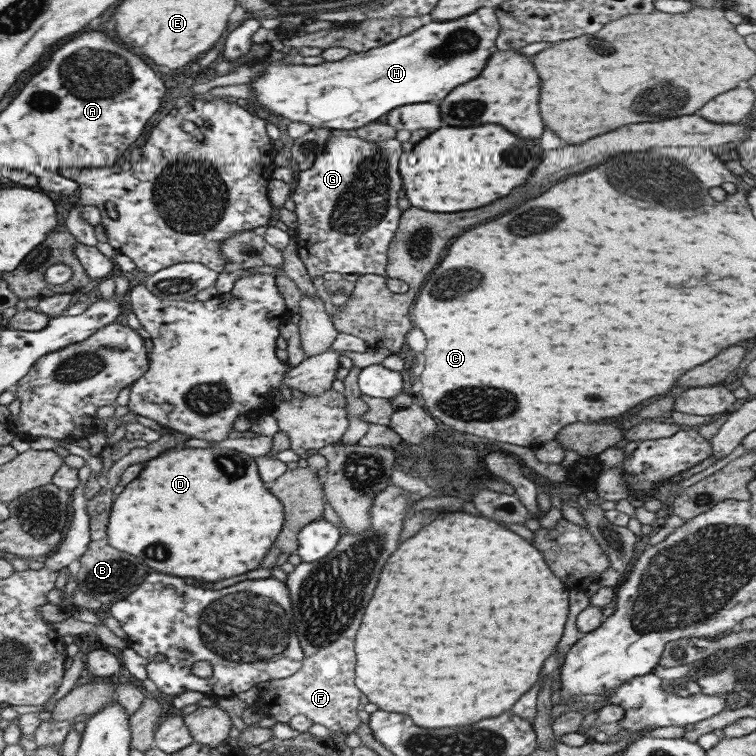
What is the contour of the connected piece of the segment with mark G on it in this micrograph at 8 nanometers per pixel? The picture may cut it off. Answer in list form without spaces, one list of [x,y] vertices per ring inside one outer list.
[[[353,133],[333,134],[325,141],[321,154],[312,161],[312,166],[297,173],[297,184],[288,198],[295,203],[297,257],[309,277],[322,276],[325,272],[383,275],[387,264],[386,252],[400,219],[397,192],[402,186],[398,171],[398,160],[402,154],[401,142],[395,137],[376,143]]]

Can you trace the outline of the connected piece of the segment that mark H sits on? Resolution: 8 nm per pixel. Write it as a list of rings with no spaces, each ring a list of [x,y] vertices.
[[[485,4],[467,16],[441,22],[430,21],[407,35],[393,39],[393,42],[370,48],[365,52],[351,52],[339,61],[323,61],[311,66],[299,61],[293,64],[269,62],[260,75],[247,83],[253,89],[253,98],[242,104],[252,112],[263,108],[269,114],[281,116],[291,122],[303,122],[311,125],[311,128],[353,132],[364,124],[382,120],[389,110],[397,106],[432,100],[440,101],[455,86],[473,80],[481,72],[489,54],[496,51],[497,33],[499,33],[499,24],[495,16],[495,8]]]

